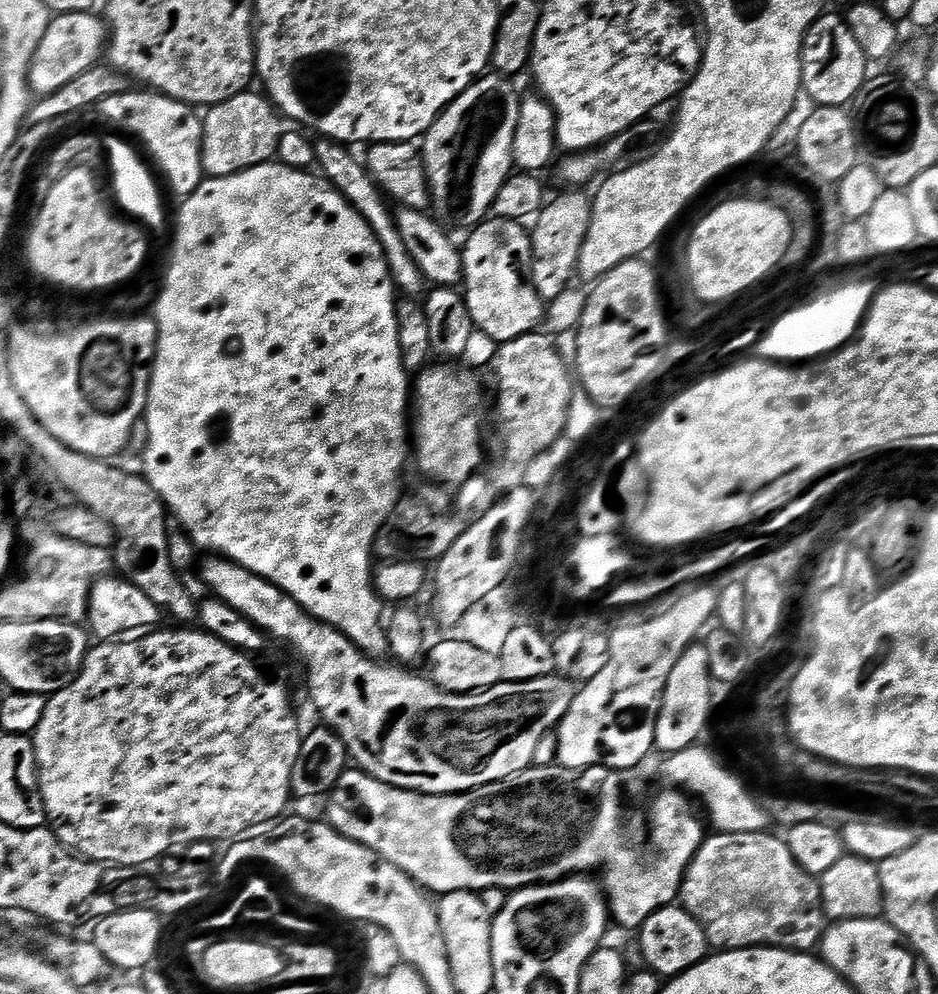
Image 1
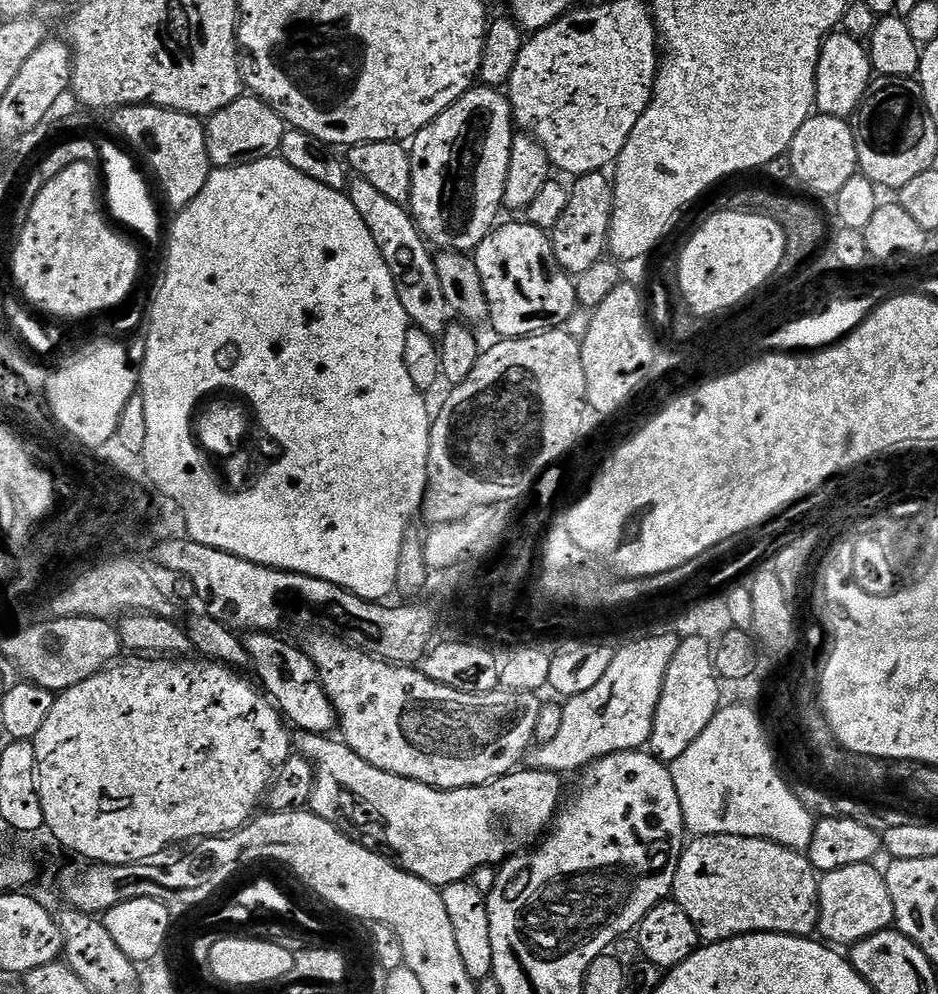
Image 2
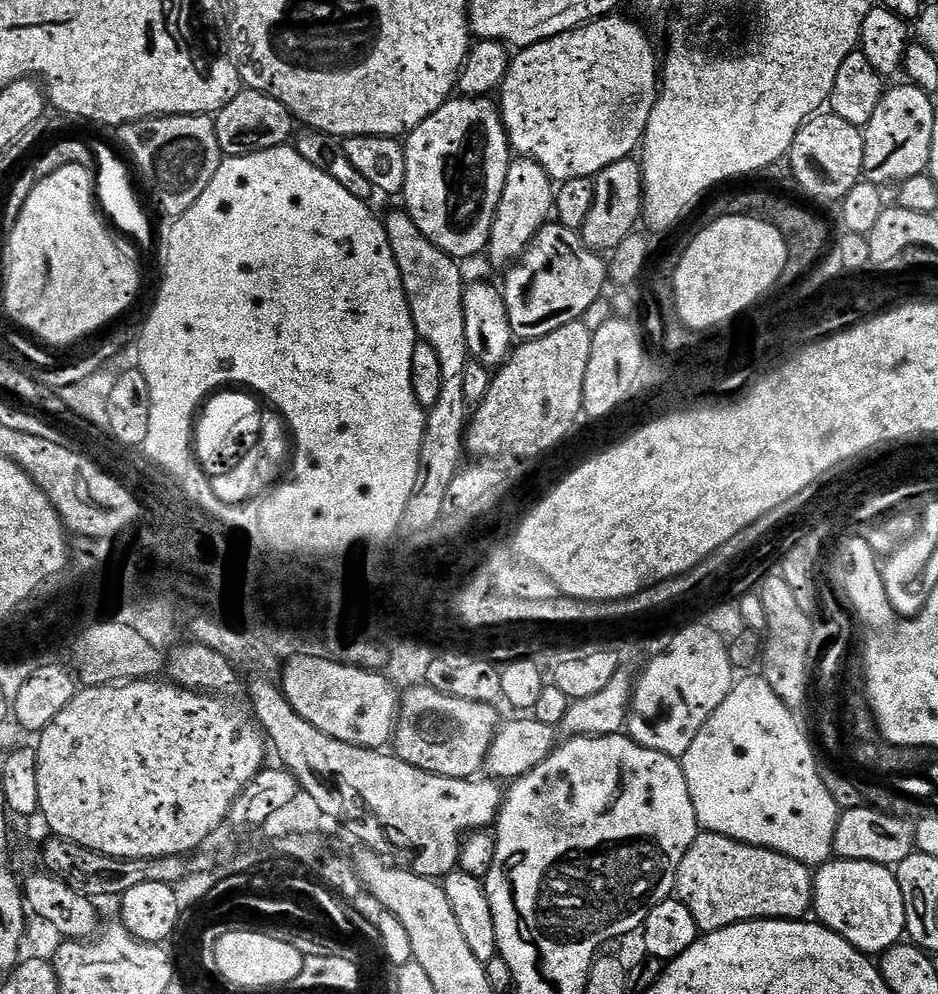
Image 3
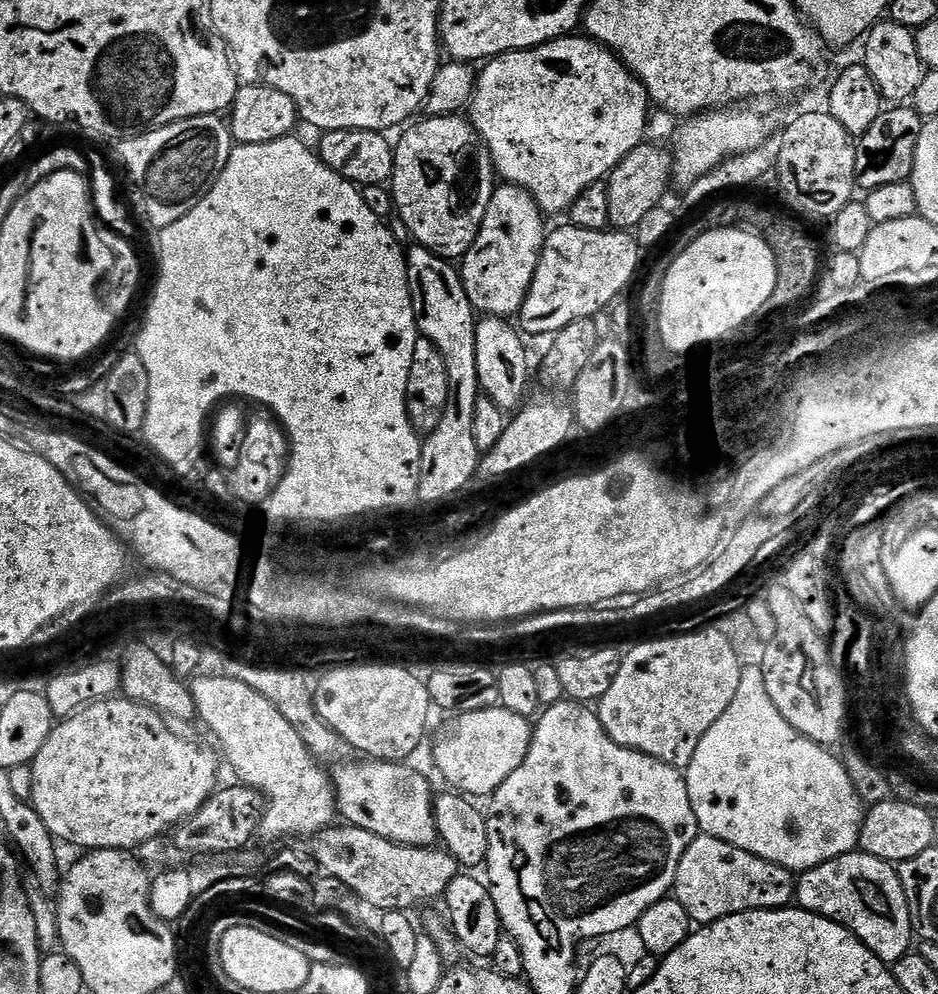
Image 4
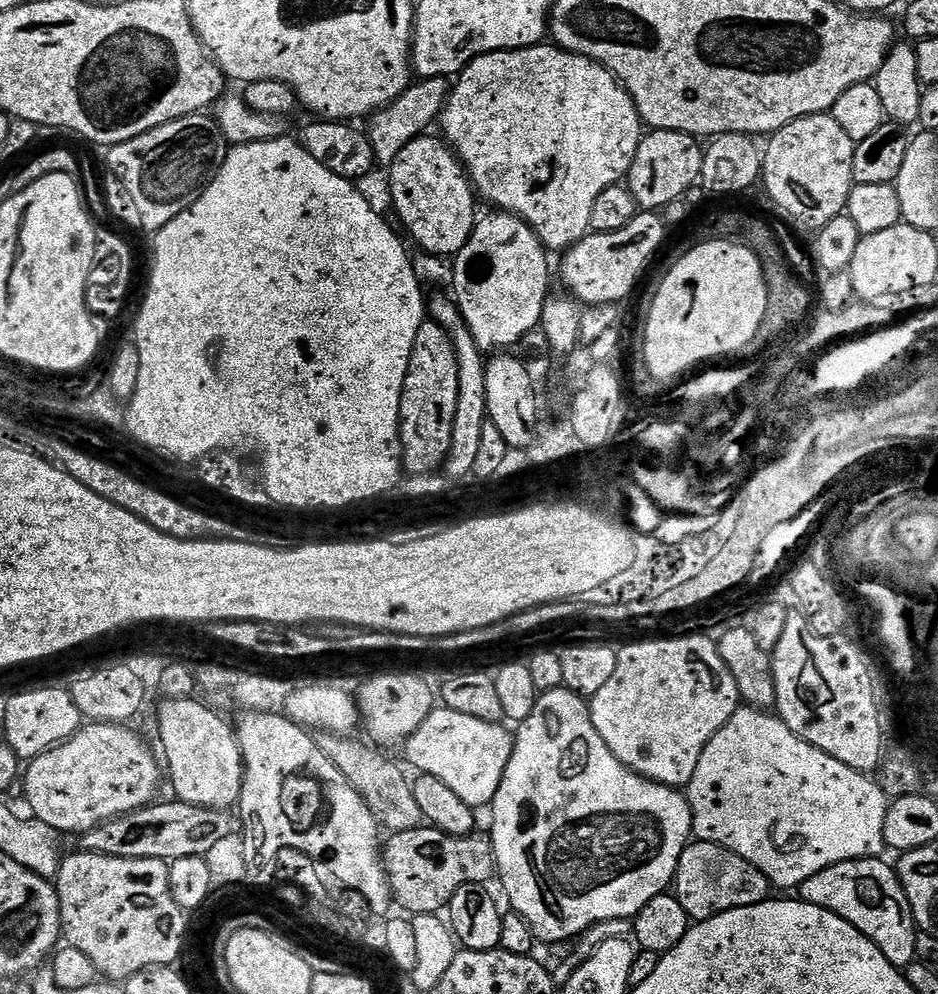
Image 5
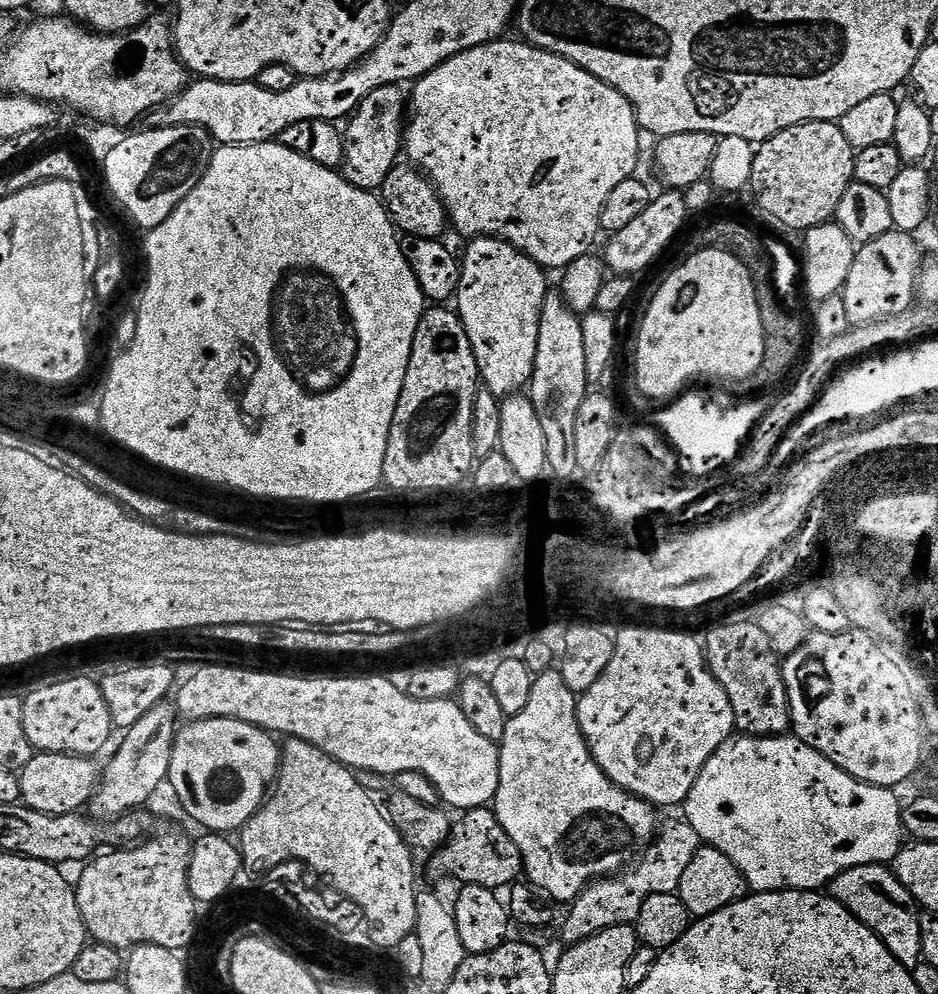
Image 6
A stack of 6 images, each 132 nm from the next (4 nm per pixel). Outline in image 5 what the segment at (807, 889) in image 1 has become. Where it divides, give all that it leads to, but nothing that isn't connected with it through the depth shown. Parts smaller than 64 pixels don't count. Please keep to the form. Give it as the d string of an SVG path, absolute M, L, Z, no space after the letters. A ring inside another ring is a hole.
M696 840L689 843L682 858L678 858L674 895L678 902L682 902L682 910L686 910L689 921L699 922L714 918L726 910L761 904L769 899L770 885L766 874L746 862L746 858L734 854L721 844Z

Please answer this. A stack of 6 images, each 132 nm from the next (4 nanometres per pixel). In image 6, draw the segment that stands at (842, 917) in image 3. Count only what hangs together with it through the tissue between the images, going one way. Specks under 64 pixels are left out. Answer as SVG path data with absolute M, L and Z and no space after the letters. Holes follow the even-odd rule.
M882 864L854 866L832 880L830 895L842 902L842 906L846 906L846 910L850 910L854 918L862 921L882 941L886 950L890 950L890 954L894 954L894 958L902 962L902 966L911 970L921 964L921 909L891 867Z

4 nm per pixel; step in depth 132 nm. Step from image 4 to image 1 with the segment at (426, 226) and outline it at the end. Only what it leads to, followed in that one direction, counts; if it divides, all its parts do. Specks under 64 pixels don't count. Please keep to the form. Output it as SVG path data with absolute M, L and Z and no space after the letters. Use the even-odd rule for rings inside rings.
M485 74L480 77L476 83L471 86L453 102L449 108L441 114L434 122L434 126L430 126L430 130L425 132L422 137L422 155L424 158L424 169L428 175L428 188L432 191L431 207L436 208L435 215L441 221L447 222L449 225L457 224L460 228L471 230L476 225L483 223L488 219L492 210L494 198L498 198L498 190L502 190L502 186L508 181L508 177L513 175L514 165L512 163L512 151L514 150L514 130L518 130L518 110L520 109L521 93L516 93L516 88L511 79L505 78L499 74Z

